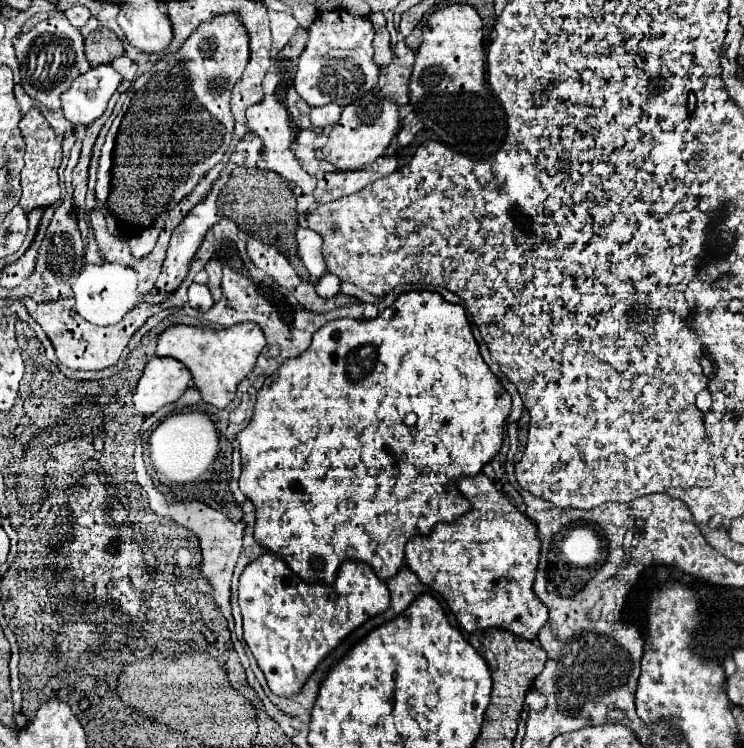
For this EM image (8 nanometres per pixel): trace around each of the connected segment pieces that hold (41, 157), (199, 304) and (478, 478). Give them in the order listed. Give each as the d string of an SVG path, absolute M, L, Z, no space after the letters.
M37 107L29 109L21 117L19 129L21 129L25 145L27 145L27 149L25 149L25 165L21 169L23 195L19 199L19 205L25 209L25 213L29 213L35 207L49 207L49 205L57 203L59 197L61 197L59 179L57 179L57 169L61 165L61 141L57 139L55 131L45 121L45 117L39 113Z
M191 283L189 289L187 289L187 295L189 295L189 305L197 311L207 311L211 305L213 305L213 299L211 299L211 293L205 285L199 285L199 283Z
M485 473L459 479L457 489L471 503L471 511L453 523L435 525L431 535L413 537L405 547L409 569L443 595L463 631L499 627L527 641L537 639L549 613L533 593L541 547L535 523L501 495Z

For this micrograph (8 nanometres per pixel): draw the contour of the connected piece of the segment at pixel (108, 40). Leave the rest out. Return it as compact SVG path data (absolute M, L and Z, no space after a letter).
M99 27L97 31L93 31L85 39L85 57L91 63L91 67L103 65L103 63L111 63L113 59L117 59L123 53L125 53L123 51L123 43L107 27Z

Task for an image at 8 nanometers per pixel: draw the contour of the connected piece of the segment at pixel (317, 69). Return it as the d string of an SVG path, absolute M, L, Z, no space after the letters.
M347 11L319 13L309 27L309 41L299 57L295 89L311 107L337 103L347 107L377 87L379 65L373 61L373 25L369 17L351 15Z

